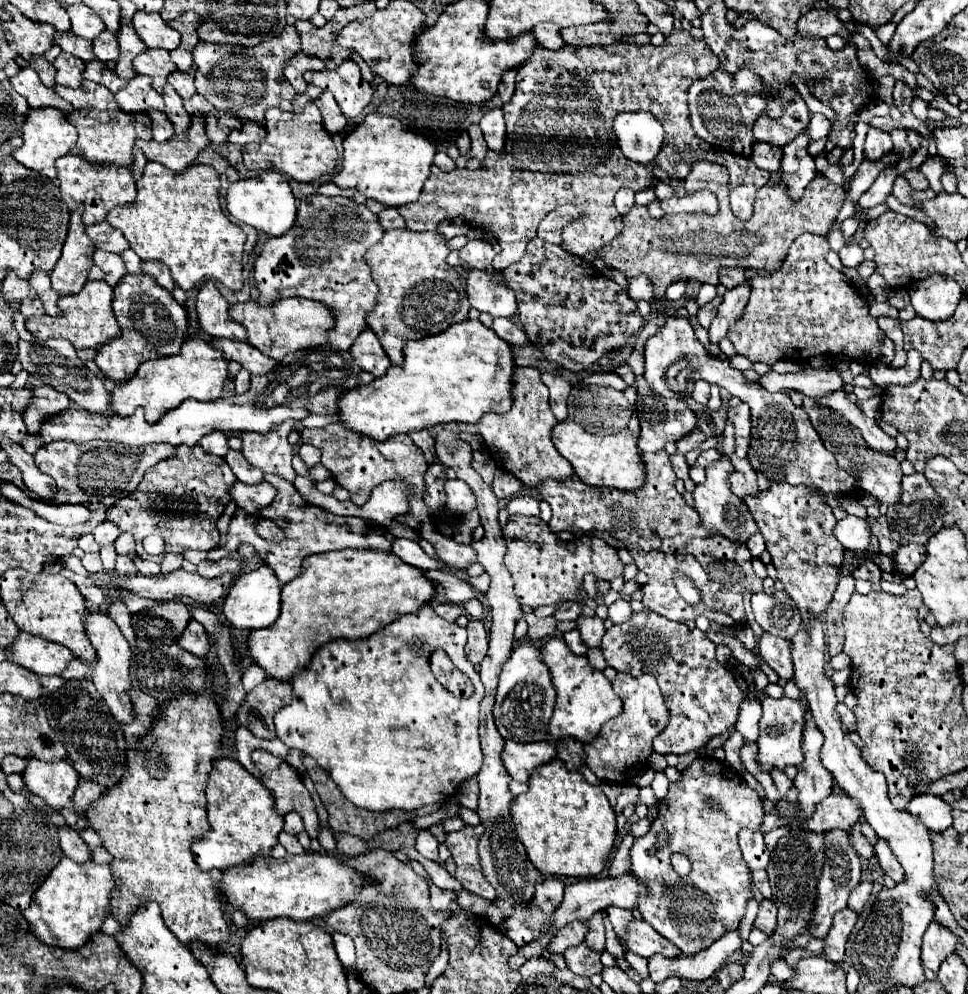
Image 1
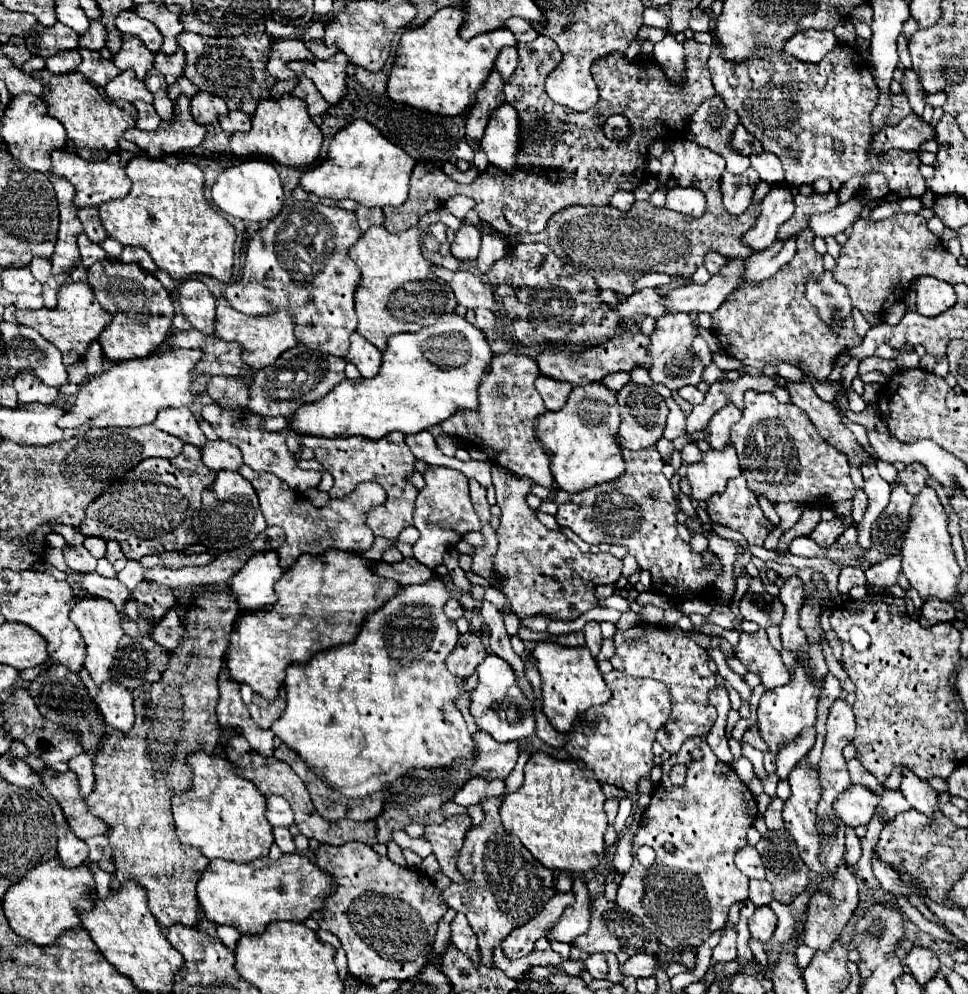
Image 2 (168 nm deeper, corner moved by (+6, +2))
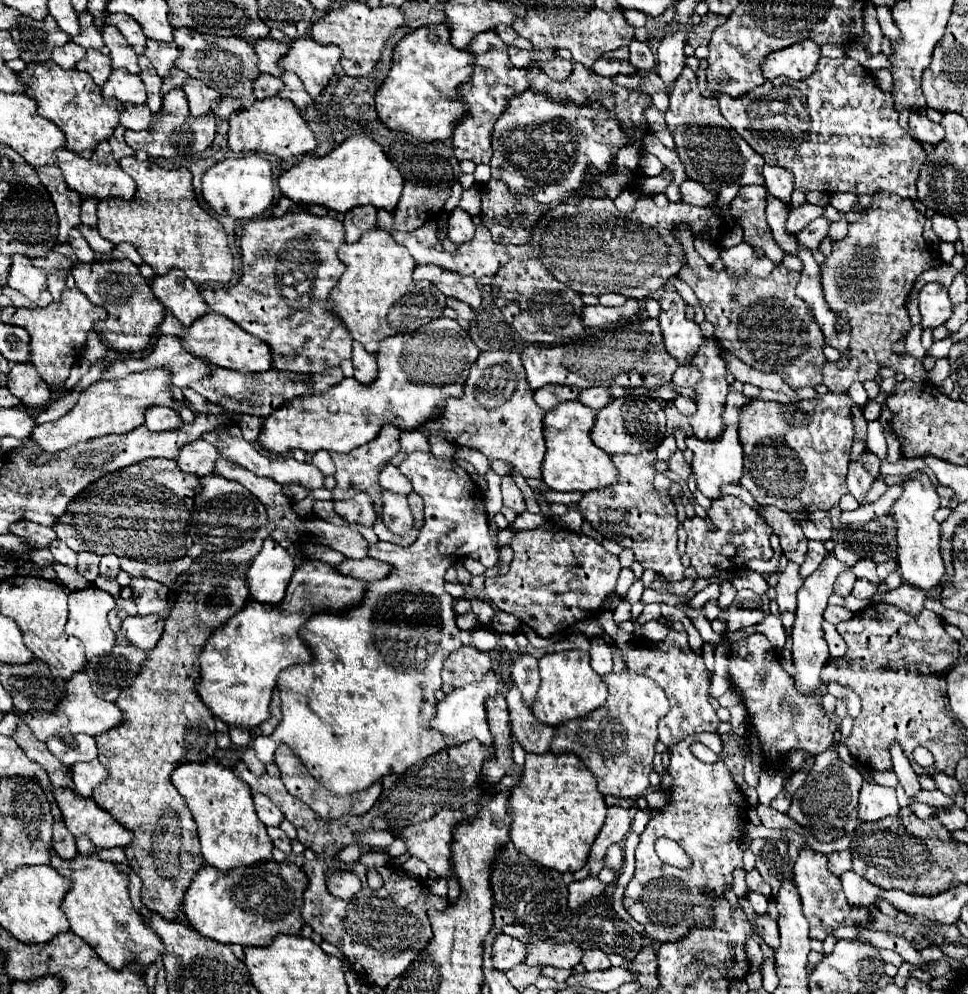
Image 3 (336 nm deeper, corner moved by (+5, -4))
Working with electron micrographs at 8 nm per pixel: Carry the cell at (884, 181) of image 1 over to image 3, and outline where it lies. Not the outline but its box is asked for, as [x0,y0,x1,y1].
[798,217,830,249]

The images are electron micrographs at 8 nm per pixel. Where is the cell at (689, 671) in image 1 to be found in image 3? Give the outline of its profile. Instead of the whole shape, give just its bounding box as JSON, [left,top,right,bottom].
[624,641,720,747]

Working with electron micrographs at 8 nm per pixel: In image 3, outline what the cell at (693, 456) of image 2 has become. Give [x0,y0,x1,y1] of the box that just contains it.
[668,451,690,479]

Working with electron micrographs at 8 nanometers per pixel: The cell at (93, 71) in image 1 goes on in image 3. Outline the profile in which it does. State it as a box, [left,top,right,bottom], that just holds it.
[76,51,112,85]

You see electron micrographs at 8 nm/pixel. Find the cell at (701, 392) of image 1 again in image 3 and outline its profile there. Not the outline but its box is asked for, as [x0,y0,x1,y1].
[672,397,696,415]

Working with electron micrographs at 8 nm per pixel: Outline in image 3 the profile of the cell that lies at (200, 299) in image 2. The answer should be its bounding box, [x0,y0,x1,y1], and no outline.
[150,269,208,327]

